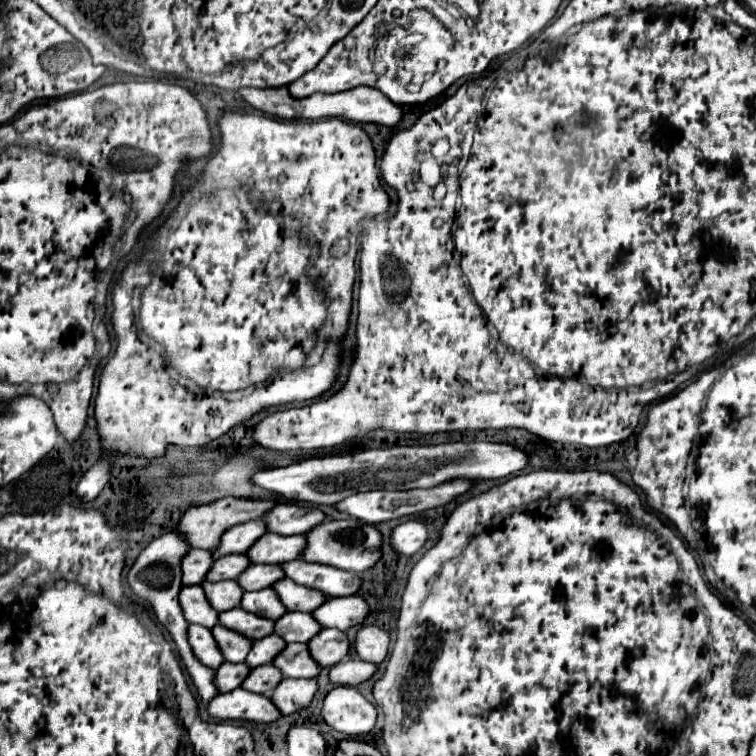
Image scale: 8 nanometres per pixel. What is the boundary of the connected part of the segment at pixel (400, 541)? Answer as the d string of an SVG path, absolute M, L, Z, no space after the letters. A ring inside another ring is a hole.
M405 522L405 524L399 524L393 534L391 534L391 544L393 548L399 552L399 554L405 554L405 556L413 556L415 552L419 552L423 548L423 544L427 542L429 538L429 532L427 532L427 526L423 522Z

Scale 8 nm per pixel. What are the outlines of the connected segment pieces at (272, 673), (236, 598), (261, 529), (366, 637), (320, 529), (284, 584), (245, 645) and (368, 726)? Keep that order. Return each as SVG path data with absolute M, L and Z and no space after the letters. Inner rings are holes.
M259 666L253 668L251 674L247 676L247 680L243 682L243 688L249 692L257 692L257 694L267 694L271 696L273 690L277 688L277 684L283 680L283 674L273 666Z
M225 580L225 582L217 582L217 584L205 582L203 588L205 588L209 602L213 604L213 608L217 612L227 612L241 604L243 588L235 580Z
M253 520L249 524L239 524L237 528L231 528L229 532L225 532L225 536L221 538L221 548L213 552L213 558L217 560L217 556L247 552L263 534L267 534L265 520Z
M363 626L355 640L355 652L361 660L381 664L389 650L389 632L379 626Z
M355 518L325 520L323 524L307 532L307 548L303 552L303 558L307 562L329 564L329 566L349 570L349 572L365 572L381 560L381 544L383 544L383 536L371 524L365 524Z
M289 578L273 584L273 590L279 594L279 598L287 606L287 610L297 610L297 612L313 612L327 600L327 594L323 594L315 588L299 586Z
M217 624L213 628L213 636L215 636L215 640L217 640L217 644L219 644L227 662L233 662L233 664L235 662L245 662L249 650L253 646L251 638L247 638L247 636L235 632L235 630L229 630L221 624Z
M341 686L325 696L323 720L347 736L369 736L377 722L377 710L355 688Z

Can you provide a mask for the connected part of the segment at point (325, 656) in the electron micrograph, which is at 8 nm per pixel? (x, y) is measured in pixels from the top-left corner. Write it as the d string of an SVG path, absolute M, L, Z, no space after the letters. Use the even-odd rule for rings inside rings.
M325 628L325 632L317 636L317 640L309 642L309 650L313 652L313 658L319 660L323 668L329 668L341 662L349 654L351 640L347 638L345 632L337 628Z

